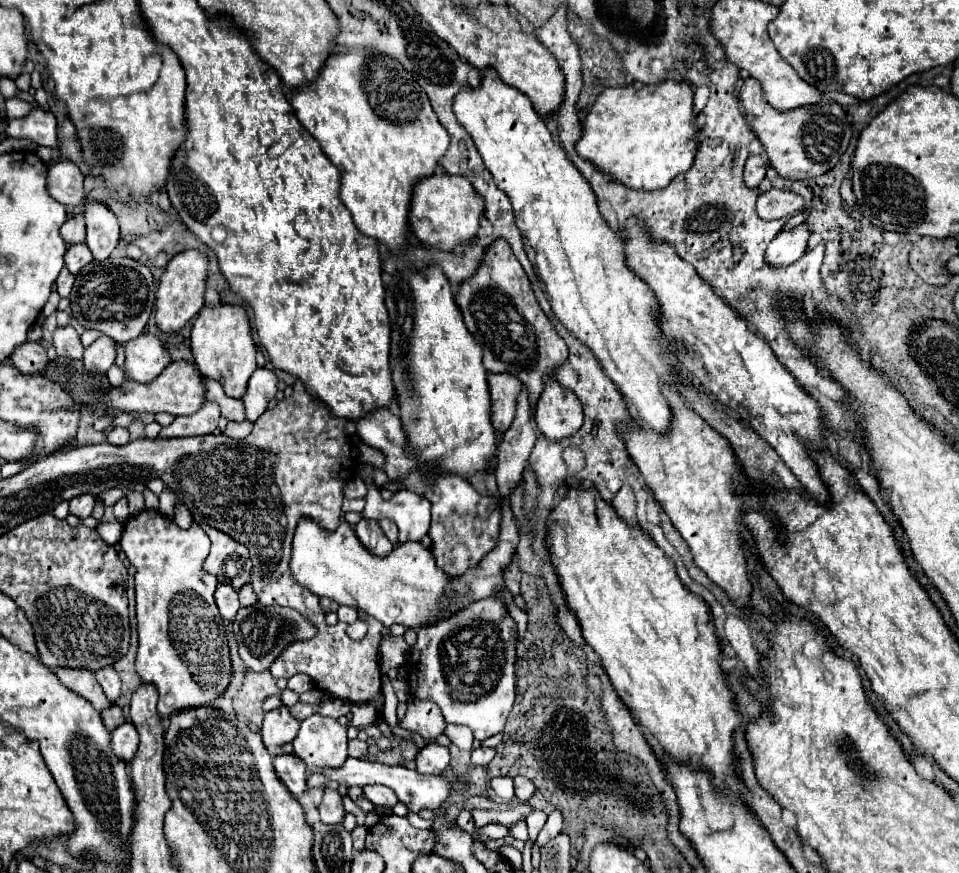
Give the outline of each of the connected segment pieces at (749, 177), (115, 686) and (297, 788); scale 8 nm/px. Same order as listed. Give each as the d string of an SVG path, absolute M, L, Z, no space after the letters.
M750 156L744 166L744 184L748 188L758 188L766 176L766 158Z
M102 668L100 672L96 672L96 680L102 686L106 698L110 702L116 702L116 698L120 696L120 678L116 674L114 668Z
M280 754L274 758L274 770L278 778L286 784L294 798L300 798L306 790L306 768L296 754Z

